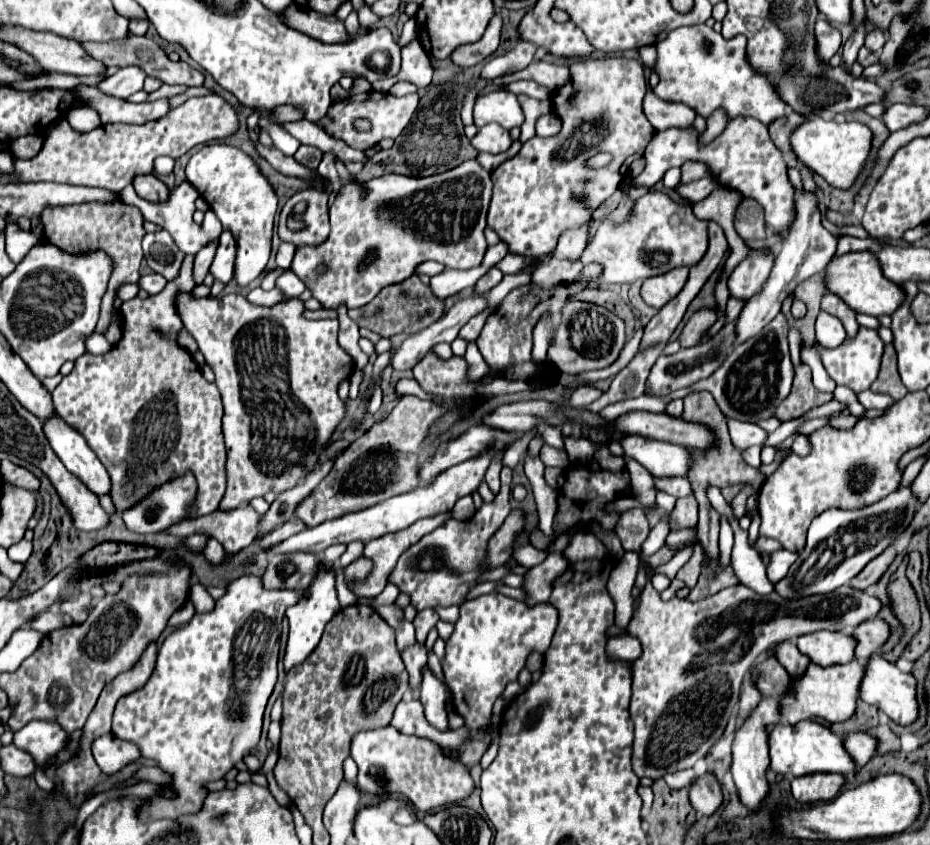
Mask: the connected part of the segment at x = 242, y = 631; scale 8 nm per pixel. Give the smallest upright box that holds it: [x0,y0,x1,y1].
[112,574,304,820]

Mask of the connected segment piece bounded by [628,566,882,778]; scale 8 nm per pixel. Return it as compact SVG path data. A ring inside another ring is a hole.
M646 568L646 586L640 594L640 602L634 608L628 632L642 642L642 656L634 662L632 672L632 700L630 716L634 720L634 756L632 768L640 778L660 778L662 774L672 774L678 770L692 768L700 758L704 758L716 740L724 734L732 714L738 708L740 686L748 670L756 660L770 650L770 646L782 640L794 640L802 634L830 630L848 634L860 622L874 618L880 610L880 600L868 596L850 586L836 588L828 594L804 596L802 600L786 600L776 592L760 596L750 588L738 584L716 592L704 600L692 602L686 598L670 598L664 602L650 582L652 568Z

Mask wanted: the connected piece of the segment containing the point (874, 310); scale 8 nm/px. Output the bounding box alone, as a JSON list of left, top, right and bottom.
[824,252,904,316]

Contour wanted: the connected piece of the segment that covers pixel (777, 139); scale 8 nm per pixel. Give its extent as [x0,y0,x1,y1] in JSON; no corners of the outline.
[768,110,804,152]

